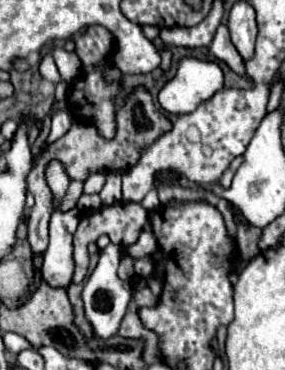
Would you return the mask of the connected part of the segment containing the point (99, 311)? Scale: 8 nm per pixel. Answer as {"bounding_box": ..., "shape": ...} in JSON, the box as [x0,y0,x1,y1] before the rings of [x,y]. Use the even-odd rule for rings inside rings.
{"bounding_box":[81,245,133,339],"shape":[[[107,245],[103,251],[101,251],[101,257],[99,257],[99,263],[97,267],[93,269],[93,273],[89,275],[89,279],[85,281],[83,285],[83,293],[81,293],[81,299],[83,299],[83,309],[85,309],[85,317],[87,321],[91,323],[93,327],[93,335],[97,339],[111,339],[113,335],[117,335],[119,331],[119,325],[127,313],[127,305],[131,301],[131,295],[133,295],[133,287],[131,283],[127,281],[121,281],[117,277],[117,267],[119,267],[119,247],[115,245]]]}

